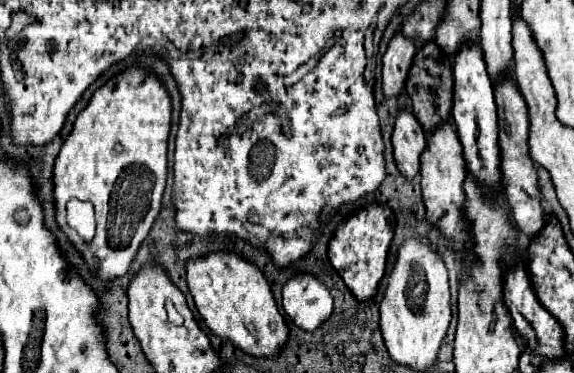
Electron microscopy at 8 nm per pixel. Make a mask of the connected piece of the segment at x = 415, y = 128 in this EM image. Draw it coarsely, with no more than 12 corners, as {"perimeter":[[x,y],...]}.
{"perimeter":[[411,111],[397,113],[391,139],[399,171],[419,173],[427,141]]}

